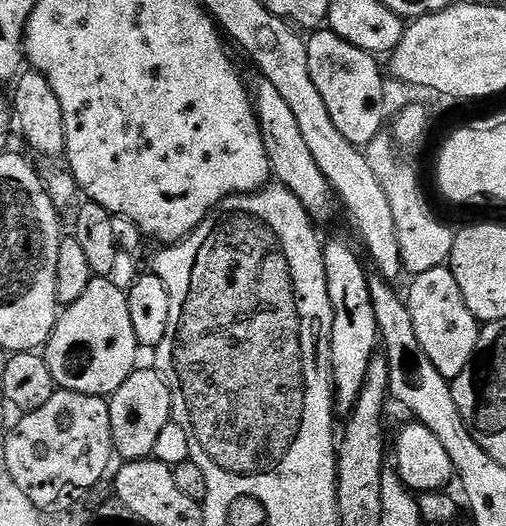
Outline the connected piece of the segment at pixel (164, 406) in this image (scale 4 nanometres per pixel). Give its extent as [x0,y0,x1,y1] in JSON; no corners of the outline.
[109,369,172,460]

